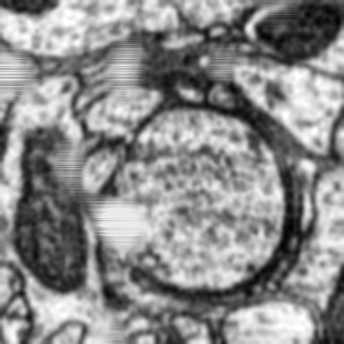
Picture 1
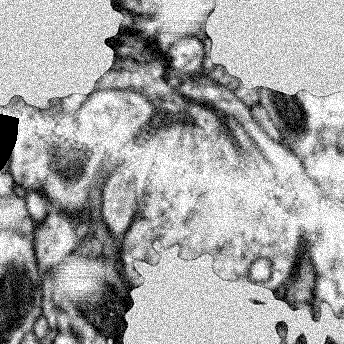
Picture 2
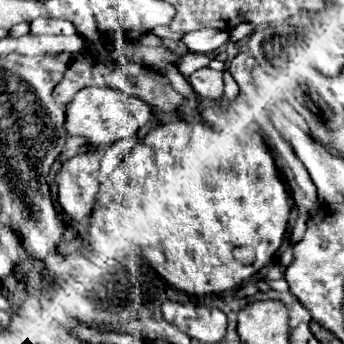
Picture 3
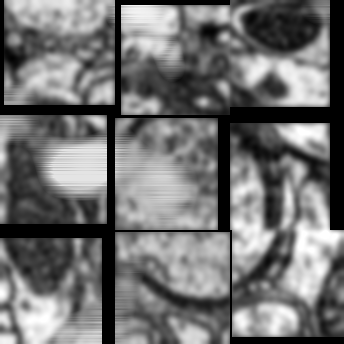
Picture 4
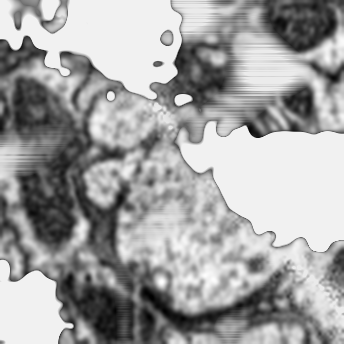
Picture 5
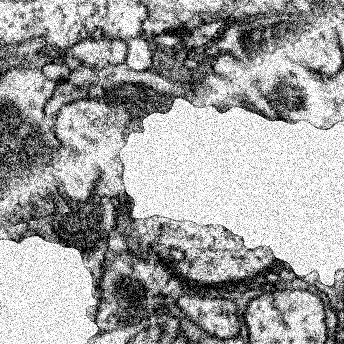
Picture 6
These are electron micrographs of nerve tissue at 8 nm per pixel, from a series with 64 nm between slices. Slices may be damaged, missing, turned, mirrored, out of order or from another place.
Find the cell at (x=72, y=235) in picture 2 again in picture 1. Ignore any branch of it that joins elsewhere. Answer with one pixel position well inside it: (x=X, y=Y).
(x=9, y=284)

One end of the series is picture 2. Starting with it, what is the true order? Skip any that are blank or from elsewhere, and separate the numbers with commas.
2, 3, 5, 6, 4, 1

